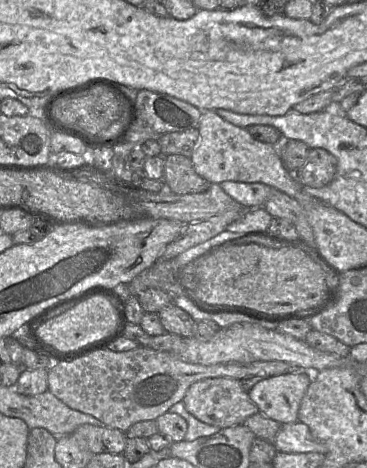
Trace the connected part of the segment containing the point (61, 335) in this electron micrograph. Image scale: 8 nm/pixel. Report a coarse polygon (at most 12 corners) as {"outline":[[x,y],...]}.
{"outline":[[109,294],[95,295],[38,329],[61,351],[104,339],[121,327]]}

